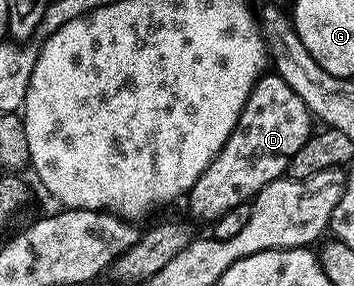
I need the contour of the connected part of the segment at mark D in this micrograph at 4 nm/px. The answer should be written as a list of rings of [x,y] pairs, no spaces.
[[[266,73],[251,89],[239,121],[223,149],[188,191],[189,211],[194,220],[212,224],[235,205],[249,203],[267,185],[288,172],[291,159],[315,131],[315,118],[298,93],[276,73]]]

